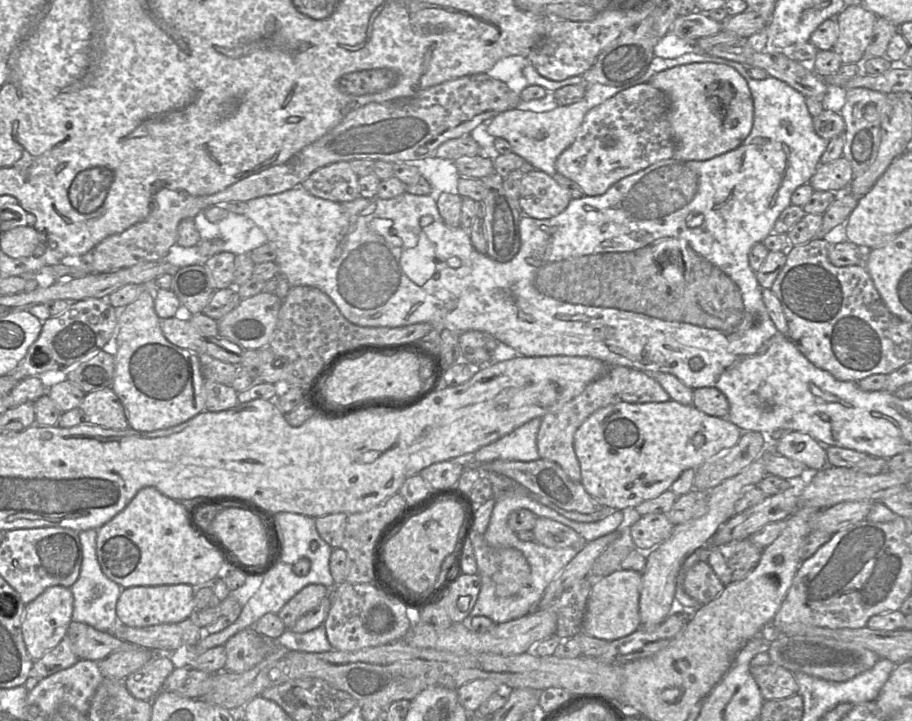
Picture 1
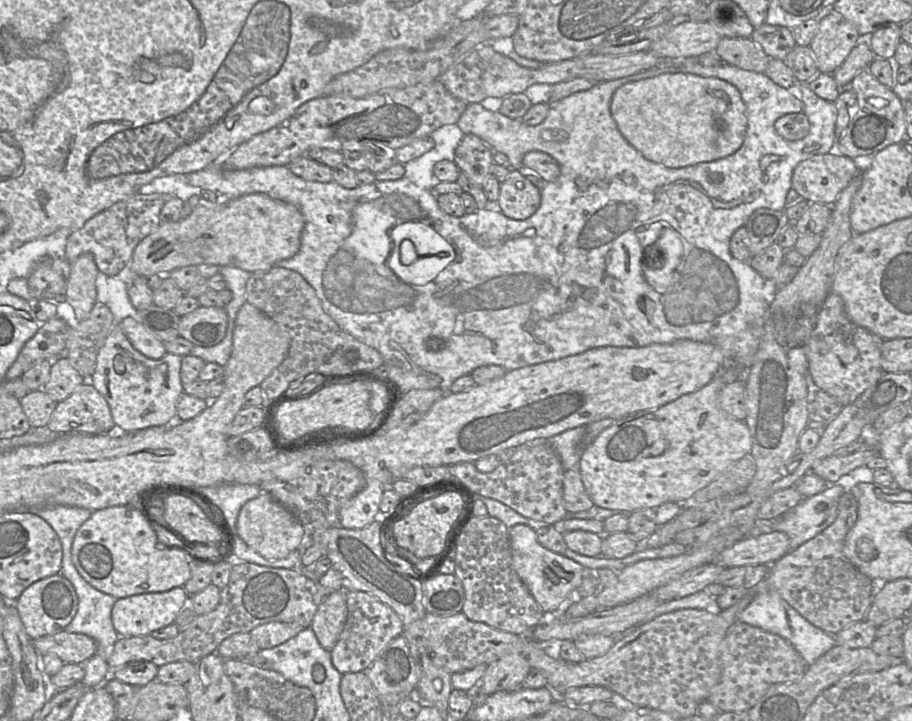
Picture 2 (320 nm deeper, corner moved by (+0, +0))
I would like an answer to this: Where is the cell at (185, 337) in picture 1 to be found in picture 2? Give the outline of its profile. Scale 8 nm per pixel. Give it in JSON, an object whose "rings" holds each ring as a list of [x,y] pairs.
{"rings":[[[127,317],[116,324],[119,324],[132,346],[144,356],[160,359],[167,353],[164,342],[155,337],[137,319]]]}

